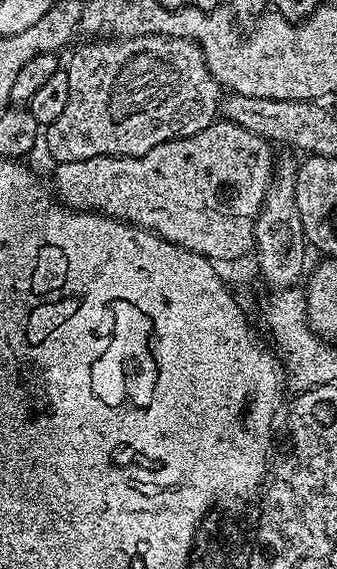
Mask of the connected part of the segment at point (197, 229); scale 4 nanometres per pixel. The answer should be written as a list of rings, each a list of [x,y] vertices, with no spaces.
[[[216,119],[212,125],[205,127],[205,131],[197,131],[197,135],[192,137],[178,137],[172,141],[161,143],[153,147],[140,157],[94,157],[93,159],[77,159],[76,161],[60,161],[54,167],[55,185],[53,184],[53,193],[62,204],[68,209],[73,209],[81,213],[101,213],[104,217],[116,217],[119,221],[127,221],[130,225],[139,225],[143,229],[148,229],[150,233],[155,233],[163,237],[169,243],[185,247],[194,253],[200,253],[208,261],[213,259],[237,259],[239,256],[250,254],[255,248],[255,224],[257,215],[263,206],[265,191],[271,182],[271,175],[275,168],[277,160],[273,152],[272,142],[265,137],[253,135],[253,131],[245,131],[245,127],[237,127],[237,123]]]

